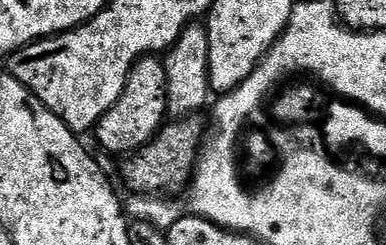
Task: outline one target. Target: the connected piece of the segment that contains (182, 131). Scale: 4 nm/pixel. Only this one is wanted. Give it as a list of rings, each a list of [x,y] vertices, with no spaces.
[[[200,115],[186,116],[180,122],[169,122],[153,137],[150,144],[145,144],[140,152],[132,153],[124,161],[121,176],[133,194],[160,197],[173,194],[186,187],[192,181],[197,167],[197,157],[202,154],[203,141],[207,136],[207,124]]]

